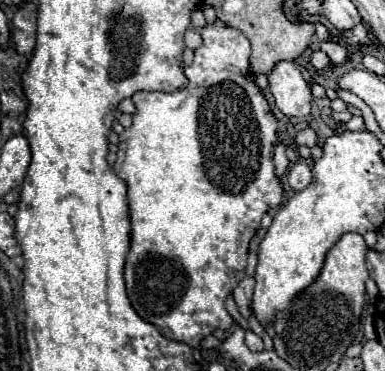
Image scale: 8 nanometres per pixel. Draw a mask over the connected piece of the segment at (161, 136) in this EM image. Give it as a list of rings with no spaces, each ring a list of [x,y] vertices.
[[[215,21],[215,23],[211,23],[211,25],[205,25],[201,31],[201,37],[203,37],[203,45],[199,47],[199,49],[195,49],[195,59],[193,59],[193,63],[189,65],[189,67],[185,67],[185,73],[187,73],[187,79],[189,79],[189,83],[187,83],[187,87],[183,87],[183,89],[179,89],[177,93],[163,93],[163,91],[159,91],[159,93],[155,93],[155,91],[137,91],[131,99],[133,99],[133,103],[135,103],[135,113],[133,113],[133,125],[129,127],[129,129],[125,129],[121,135],[119,135],[119,151],[117,151],[117,161],[115,161],[115,165],[113,165],[113,169],[115,169],[115,173],[119,175],[119,177],[123,177],[123,181],[127,181],[127,197],[129,197],[129,219],[131,219],[131,251],[129,251],[129,255],[127,255],[127,263],[125,263],[125,283],[127,283],[127,295],[129,295],[129,299],[131,299],[131,303],[133,303],[133,307],[135,307],[135,311],[145,319],[145,321],[149,321],[149,323],[153,323],[153,325],[157,325],[157,327],[161,327],[161,329],[165,329],[165,337],[169,337],[169,339],[175,339],[175,341],[183,341],[183,343],[187,343],[187,345],[191,345],[191,347],[199,347],[199,343],[201,343],[201,339],[203,337],[207,337],[207,335],[211,335],[215,329],[229,329],[231,325],[233,325],[233,317],[227,313],[227,309],[225,309],[225,299],[233,293],[233,289],[237,287],[237,283],[239,283],[239,273],[241,273],[241,279],[245,277],[245,265],[247,265],[247,245],[249,245],[249,241],[251,241],[251,237],[255,235],[255,231],[259,229],[259,223],[261,223],[261,217],[269,211],[269,209],[275,209],[275,207],[279,207],[281,203],[283,203],[283,187],[281,187],[281,181],[279,181],[279,177],[275,175],[275,163],[273,163],[273,149],[275,149],[275,145],[277,145],[277,119],[275,119],[275,115],[273,115],[273,111],[271,111],[271,107],[269,107],[269,101],[267,101],[267,97],[263,95],[263,91],[255,85],[255,75],[249,71],[249,57],[251,57],[251,43],[249,43],[249,39],[239,31],[239,29],[233,29],[233,27],[227,27],[223,21]]]

